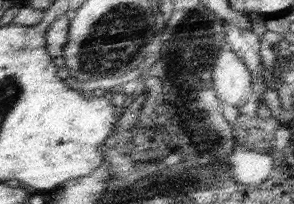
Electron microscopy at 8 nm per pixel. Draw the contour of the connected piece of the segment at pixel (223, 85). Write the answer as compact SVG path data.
M223 50L219 53L213 65L213 86L223 104L243 108L254 99L254 80L249 66L235 52Z

